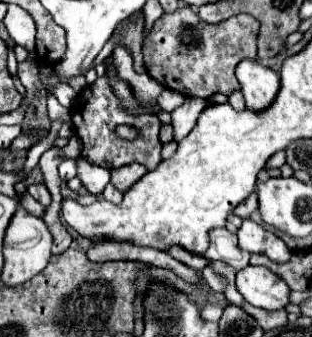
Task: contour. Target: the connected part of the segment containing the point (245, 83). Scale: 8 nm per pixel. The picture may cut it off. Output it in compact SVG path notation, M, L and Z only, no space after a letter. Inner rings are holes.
M242 59L236 67L236 77L246 97L246 109L252 111L266 109L280 87L280 75L270 67L264 67L260 61Z

